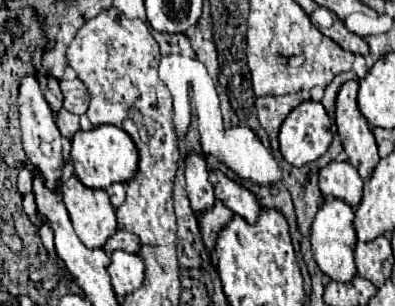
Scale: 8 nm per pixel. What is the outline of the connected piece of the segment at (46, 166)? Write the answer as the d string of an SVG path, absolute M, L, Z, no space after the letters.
M24 75L20 79L20 89L18 89L18 111L20 111L20 127L22 127L22 143L24 143L24 151L30 159L30 163L40 169L44 173L44 179L48 181L50 189L58 189L58 179L62 179L62 169L64 169L64 157L60 155L60 145L54 145L62 139L56 123L54 123L54 115L48 107L48 103L44 101L42 95L42 87L40 87L40 79L36 75Z

